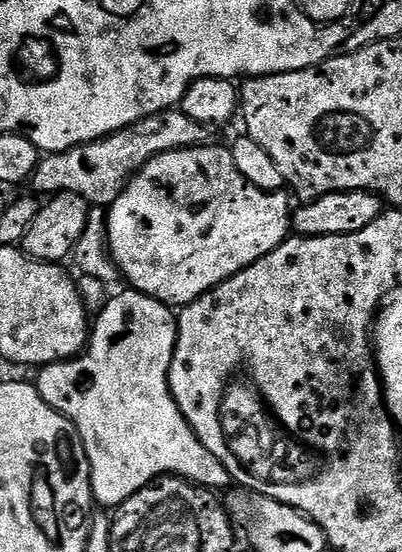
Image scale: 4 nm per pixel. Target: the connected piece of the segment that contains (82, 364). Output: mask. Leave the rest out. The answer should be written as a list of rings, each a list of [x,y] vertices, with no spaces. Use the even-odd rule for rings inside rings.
[[[127,288],[125,292],[116,294],[103,307],[102,314],[95,321],[93,318],[92,328],[88,333],[88,344],[81,355],[69,361],[58,361],[55,365],[43,365],[37,370],[38,394],[44,399],[44,403],[51,405],[53,409],[60,415],[64,415],[76,427],[90,464],[90,489],[93,491],[95,502],[99,506],[108,507],[104,505],[111,505],[111,507],[117,507],[123,505],[129,497],[136,495],[144,487],[148,487],[151,483],[157,481],[159,477],[182,477],[190,484],[197,485],[206,491],[219,491],[218,489],[222,488],[222,490],[225,490],[232,481],[230,472],[224,467],[224,463],[220,463],[220,459],[216,459],[216,455],[212,455],[212,451],[208,451],[208,447],[204,447],[204,443],[200,443],[200,439],[184,419],[180,407],[174,402],[174,396],[170,390],[170,364],[174,354],[174,344],[178,338],[178,319],[175,310],[164,304],[163,301],[157,301],[154,297],[140,293],[136,289]]]

